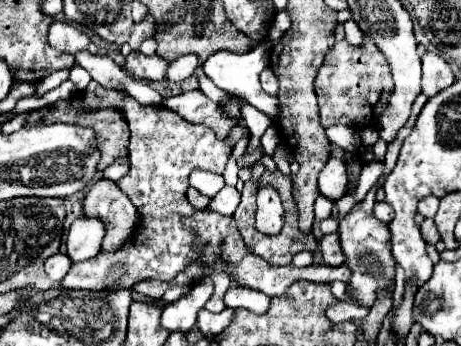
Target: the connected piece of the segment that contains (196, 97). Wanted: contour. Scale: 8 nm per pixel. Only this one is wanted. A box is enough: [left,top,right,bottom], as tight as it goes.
[163,89,239,141]

